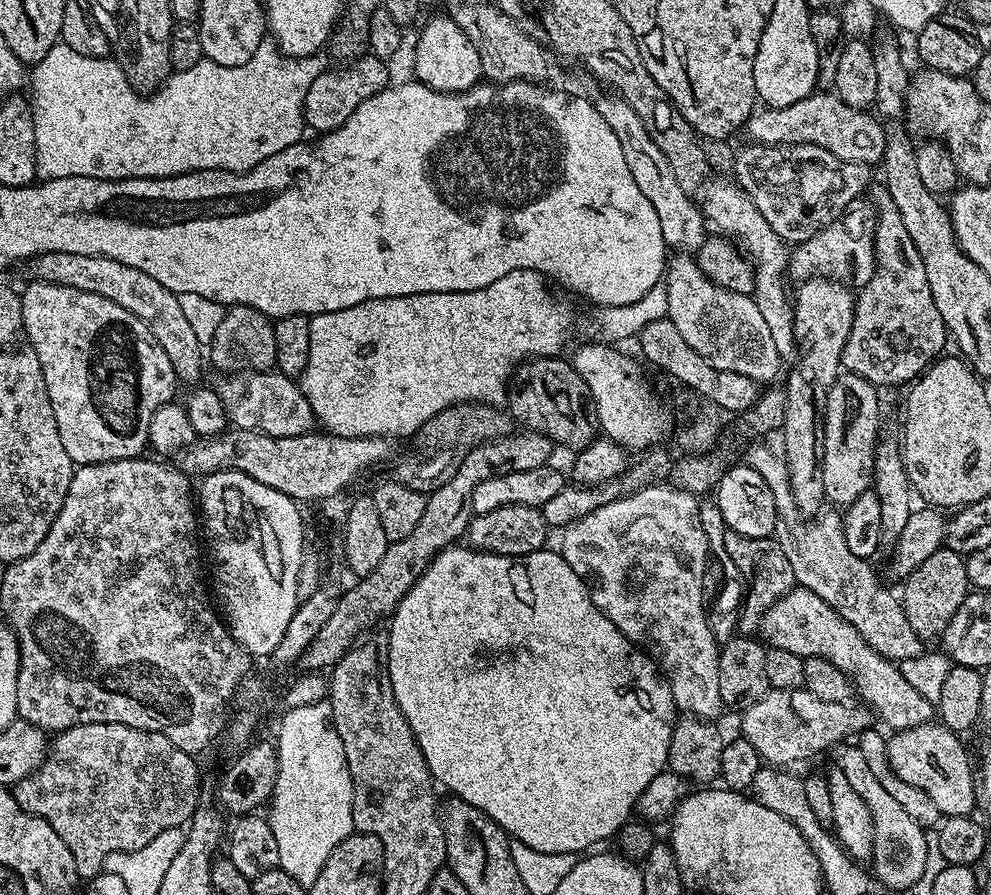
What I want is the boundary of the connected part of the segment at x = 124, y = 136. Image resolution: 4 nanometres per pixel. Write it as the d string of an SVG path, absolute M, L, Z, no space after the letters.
M57 42L46 54L46 58L39 60L30 72L30 107L34 118L34 144L36 146L36 174L41 181L54 178L98 178L99 180L156 180L159 176L181 176L187 172L198 170L222 170L223 172L245 172L258 162L270 158L270 154L278 154L278 150L286 150L286 146L301 143L303 132L306 132L304 123L304 103L306 90L310 90L310 82L318 78L326 70L323 55L314 56L285 56L275 43L265 42L254 50L254 58L242 66L218 66L213 60L200 60L198 66L190 66L190 70L182 70L169 75L163 85L151 94L141 94L128 81L128 75L115 59L102 56L87 56L78 54L78 50L70 50L63 42Z

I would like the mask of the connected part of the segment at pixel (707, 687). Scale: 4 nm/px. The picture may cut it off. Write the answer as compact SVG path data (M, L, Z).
M657 482L652 484L651 487L643 488L638 492L630 493L629 496L622 497L620 500L612 501L609 505L599 506L592 513L578 518L572 524L568 525L568 527L565 527L559 534L561 534L560 545L558 545L560 555L563 556L565 562L576 573L590 581L592 600L598 606L598 610L602 610L602 614L606 614L606 618L610 618L610 622L614 622L614 626L618 626L620 633L631 644L644 649L660 665L660 670L664 673L664 678L667 680L672 691L672 697L674 698L677 709L692 718L699 718L709 722L715 721L717 719L715 716L719 712L723 713L725 711L724 703L722 702L722 693L718 691L720 644L712 636L712 631L708 625L706 600L704 604L704 567L707 566L708 560L710 564L710 553L708 551L708 539L702 530L700 504L697 497L691 492L684 492L680 488L669 486L667 483Z

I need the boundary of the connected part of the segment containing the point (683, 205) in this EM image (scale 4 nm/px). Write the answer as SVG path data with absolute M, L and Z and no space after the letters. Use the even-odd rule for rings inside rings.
M612 96L595 97L594 103L598 114L606 118L606 126L614 130L618 142L622 145L622 155L626 158L626 166L630 166L630 174L634 174L634 182L638 182L638 190L646 194L650 206L654 206L654 214L658 214L658 226L662 226L662 238L665 245L672 250L683 250L695 253L706 238L706 221L700 205L682 186L678 186L678 178L674 174L674 166L666 162L666 154L654 143L654 138L646 130L642 118L634 114L634 106L625 100Z

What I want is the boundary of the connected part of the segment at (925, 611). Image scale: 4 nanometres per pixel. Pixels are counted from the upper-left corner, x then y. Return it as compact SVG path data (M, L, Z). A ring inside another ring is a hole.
M947 546L939 548L934 550L934 554L930 554L930 558L926 558L926 562L922 562L922 566L918 566L918 570L910 573L903 584L902 603L906 619L910 621L914 634L918 634L920 639L925 642L931 642L935 636L937 639L946 630L950 618L954 618L954 614L958 614L958 606L962 606L962 602L970 594L967 559L961 553L950 550Z

